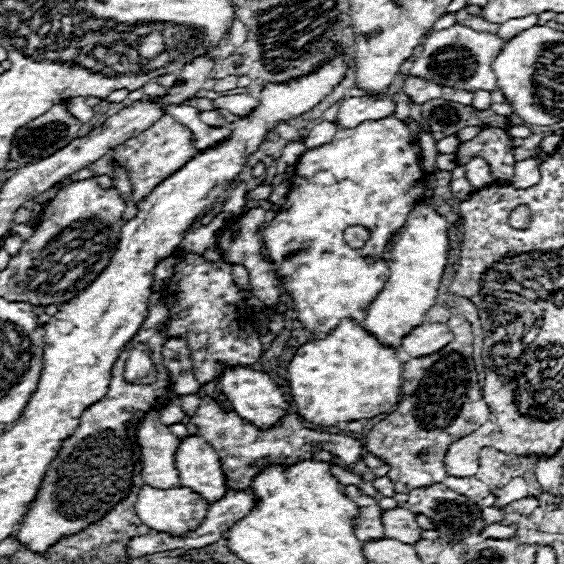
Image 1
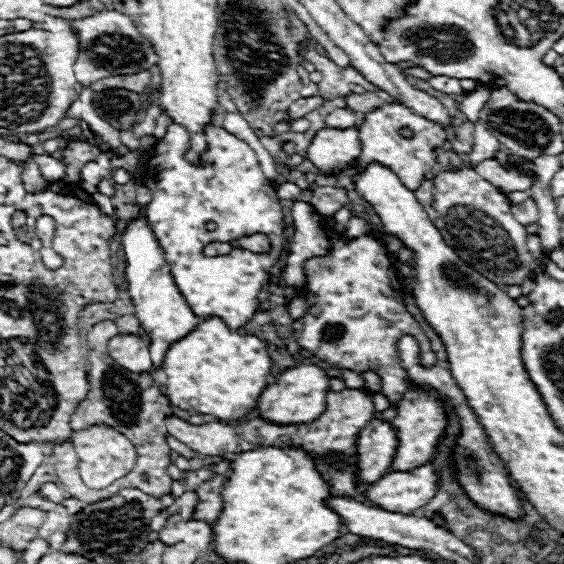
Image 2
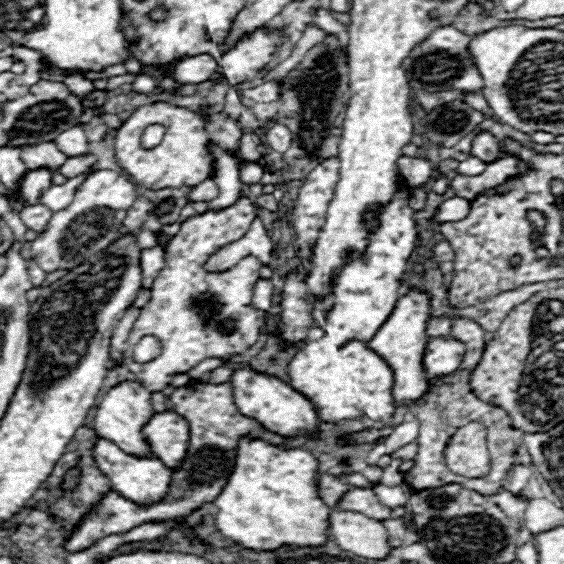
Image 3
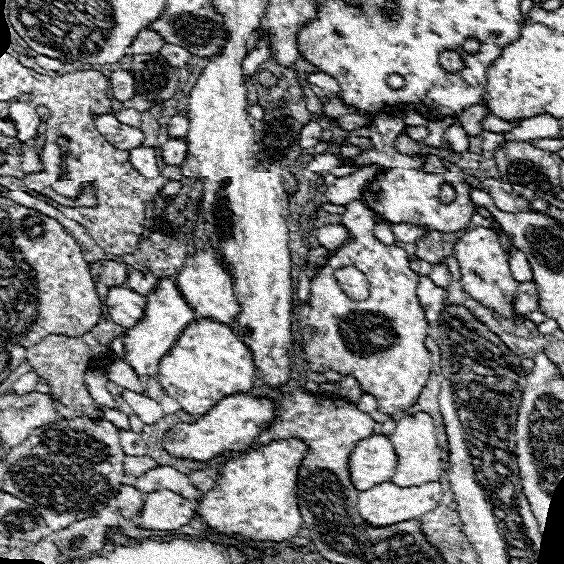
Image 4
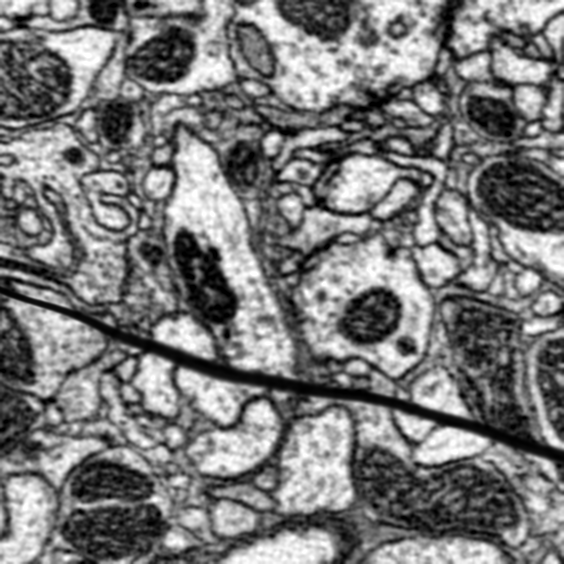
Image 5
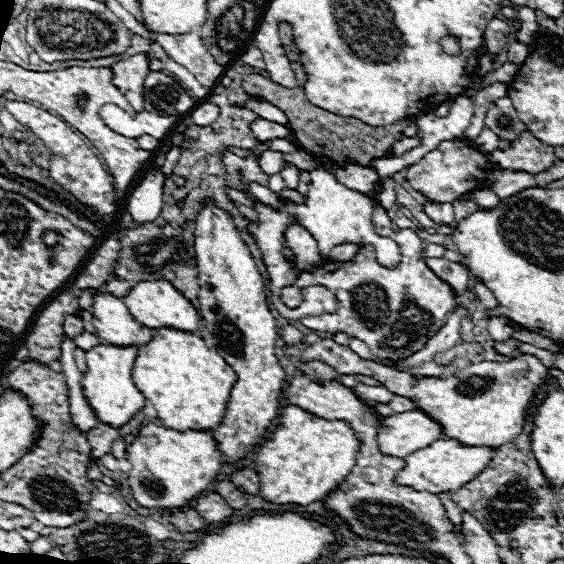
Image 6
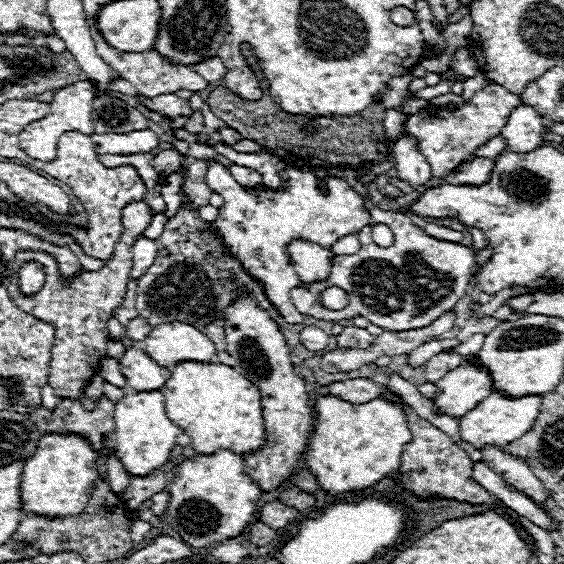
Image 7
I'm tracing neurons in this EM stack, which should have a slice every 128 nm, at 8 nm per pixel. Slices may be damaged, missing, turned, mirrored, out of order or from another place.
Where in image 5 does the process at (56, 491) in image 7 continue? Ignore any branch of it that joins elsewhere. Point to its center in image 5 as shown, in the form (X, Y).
(31, 503)

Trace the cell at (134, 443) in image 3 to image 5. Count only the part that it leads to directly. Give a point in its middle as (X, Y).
(440, 404)

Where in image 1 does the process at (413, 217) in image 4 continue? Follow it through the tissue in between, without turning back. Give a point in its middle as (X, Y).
(148, 159)

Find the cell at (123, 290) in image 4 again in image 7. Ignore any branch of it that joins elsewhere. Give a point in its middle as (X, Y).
(143, 374)

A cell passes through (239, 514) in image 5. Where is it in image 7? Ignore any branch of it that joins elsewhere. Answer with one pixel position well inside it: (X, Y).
(274, 514)

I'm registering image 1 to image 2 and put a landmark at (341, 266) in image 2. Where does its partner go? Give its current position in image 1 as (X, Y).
(219, 275)

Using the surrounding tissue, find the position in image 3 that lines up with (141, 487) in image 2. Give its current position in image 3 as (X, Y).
(429, 487)

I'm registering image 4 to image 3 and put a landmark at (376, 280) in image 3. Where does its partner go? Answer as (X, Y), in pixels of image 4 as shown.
(209, 248)

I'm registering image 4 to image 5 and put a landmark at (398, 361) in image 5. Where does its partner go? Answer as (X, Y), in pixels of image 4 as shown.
(393, 378)

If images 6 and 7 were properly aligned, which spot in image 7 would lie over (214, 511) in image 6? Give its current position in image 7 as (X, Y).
(266, 523)

